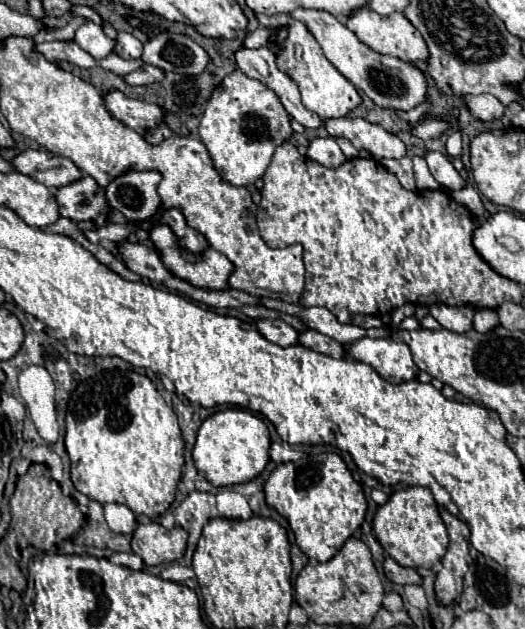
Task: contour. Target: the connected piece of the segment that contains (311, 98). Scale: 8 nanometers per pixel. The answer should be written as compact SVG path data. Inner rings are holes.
M291 23L289 25L289 37L285 41L285 47L281 55L277 55L277 65L283 73L287 73L299 87L303 105L309 111L315 111L323 119L333 117L347 117L359 103L361 97L351 81L347 81L323 55L319 43L313 39L313 35L307 31L303 23Z

